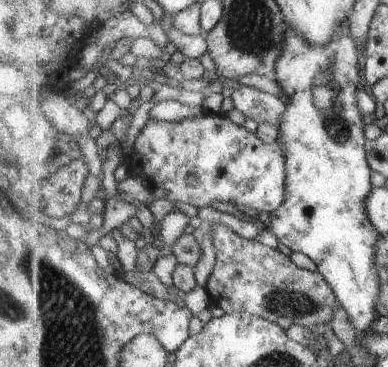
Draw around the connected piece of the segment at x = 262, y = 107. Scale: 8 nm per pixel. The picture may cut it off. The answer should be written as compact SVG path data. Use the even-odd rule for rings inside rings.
M242 86L232 93L234 107L258 124L271 123L281 127L285 103L276 95Z

